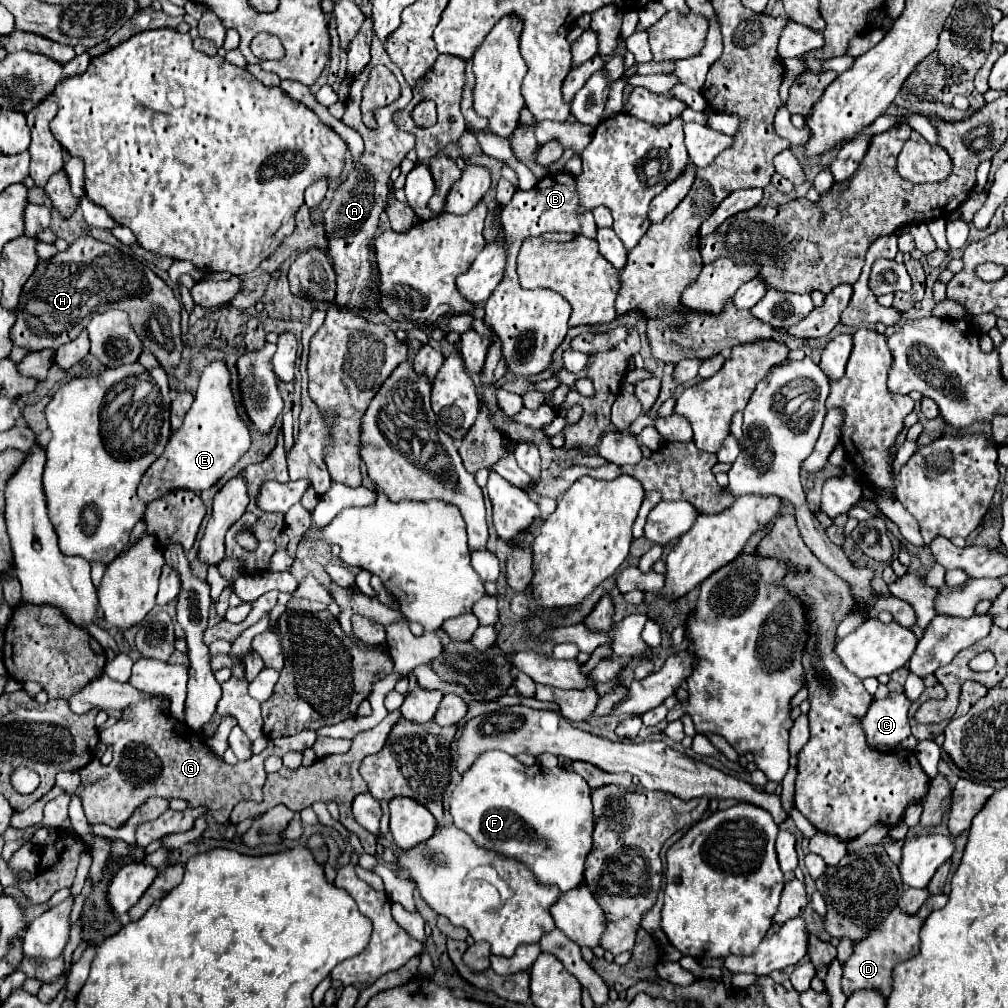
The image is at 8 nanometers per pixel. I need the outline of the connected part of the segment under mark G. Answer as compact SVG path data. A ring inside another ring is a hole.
M146 698L122 710L122 718L102 732L102 738L112 744L112 762L108 766L86 764L86 768L80 768L78 788L70 794L62 794L50 800L44 806L44 828L60 828L60 824L68 818L68 804L74 796L82 798L82 808L90 824L108 824L112 828L120 828L132 816L132 812L152 796L166 800L182 798L188 802L188 808L204 806L208 814L224 824L228 822L230 812L238 802L262 802L264 758L268 754L288 750L300 752L310 748L316 740L314 730L276 738L268 742L268 748L262 754L254 754L250 760L230 766L222 758L214 756L214 752L210 752L208 744L204 744L198 732L186 728L186 724L176 720L170 710L162 710L160 704L160 698Z

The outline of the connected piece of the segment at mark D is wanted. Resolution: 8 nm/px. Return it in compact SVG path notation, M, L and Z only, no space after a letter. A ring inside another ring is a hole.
M932 896L916 914L906 914L896 906L890 912L890 916L886 916L882 920L882 924L868 934L868 938L864 938L860 942L852 942L852 956L842 966L844 972L842 972L842 982L840 982L842 992L846 996L854 994L856 990L878 990L882 996L890 994L890 972L892 972L894 964L900 964L906 958L918 954L918 948L920 948L918 934L920 934L924 920L928 918L928 914L932 910L936 910L936 900L938 900L938 896Z

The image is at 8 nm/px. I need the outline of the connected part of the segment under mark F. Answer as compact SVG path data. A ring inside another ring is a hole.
M498 750L484 752L464 772L460 784L454 788L448 802L448 812L454 820L454 826L470 834L478 846L526 862L542 884L554 884L562 892L566 892L570 888L576 888L584 880L582 872L584 872L586 856L592 850L594 822L592 822L590 786L576 772L566 770L562 766L550 770L544 768L536 770L536 764L524 766L506 752L498 752ZM580 836L582 836L582 856L574 854L578 852Z

